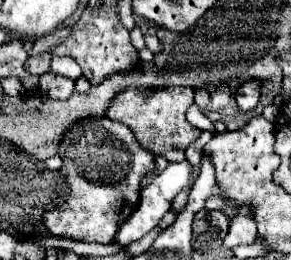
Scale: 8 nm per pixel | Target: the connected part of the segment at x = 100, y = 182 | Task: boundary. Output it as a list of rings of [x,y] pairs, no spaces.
[[[94,116],[94,118],[86,118],[78,124],[74,124],[72,130],[64,136],[58,154],[64,158],[60,172],[66,174],[72,192],[58,210],[52,210],[44,216],[46,228],[54,236],[62,236],[62,238],[70,238],[70,240],[102,242],[102,244],[114,242],[116,232],[120,230],[122,222],[138,208],[140,184],[146,178],[146,174],[152,172],[154,158],[144,148],[138,148],[134,136],[130,136],[130,130],[124,124],[110,122],[106,116]]]

